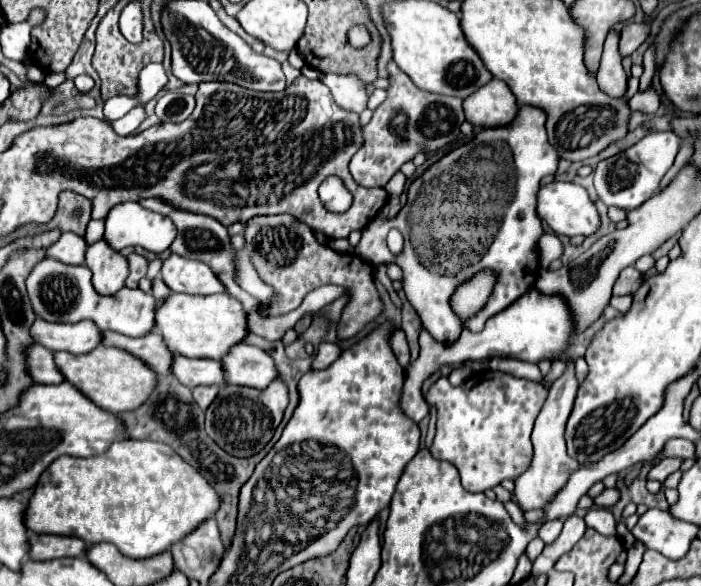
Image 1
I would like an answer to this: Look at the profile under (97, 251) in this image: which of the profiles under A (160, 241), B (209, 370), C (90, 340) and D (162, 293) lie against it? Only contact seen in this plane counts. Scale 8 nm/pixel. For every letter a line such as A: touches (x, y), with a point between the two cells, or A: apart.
A: touches (110, 246)
B: apart
C: apart
D: apart

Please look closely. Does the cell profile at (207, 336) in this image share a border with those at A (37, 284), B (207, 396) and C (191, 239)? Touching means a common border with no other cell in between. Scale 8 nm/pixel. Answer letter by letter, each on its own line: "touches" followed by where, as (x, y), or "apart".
A: touches (155, 317)
B: apart
C: touches (238, 300)

